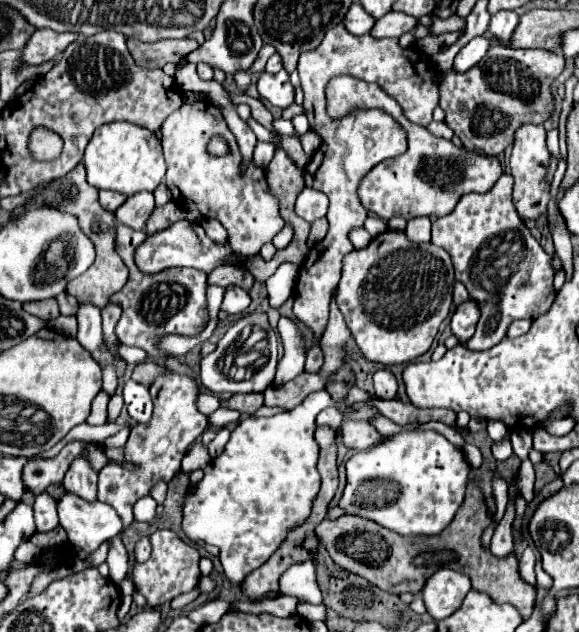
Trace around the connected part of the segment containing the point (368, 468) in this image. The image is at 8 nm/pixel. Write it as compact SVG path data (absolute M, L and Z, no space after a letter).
M414 430L386 438L346 462L346 488L340 506L398 534L440 534L464 502L470 464L460 448L436 430Z

